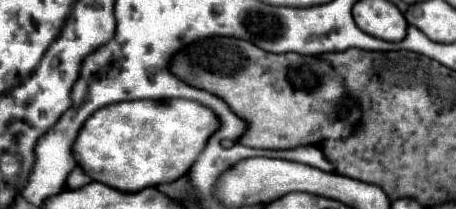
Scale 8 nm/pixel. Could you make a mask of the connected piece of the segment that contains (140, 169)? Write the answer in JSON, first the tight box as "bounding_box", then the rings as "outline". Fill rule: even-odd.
{"bounding_box":[73,99,221,191],"outline":[[[167,99],[167,101],[125,101],[99,109],[89,117],[85,129],[81,129],[77,137],[77,145],[73,151],[77,153],[79,167],[93,179],[121,191],[139,191],[145,187],[161,185],[183,177],[191,165],[197,161],[199,153],[207,145],[209,137],[221,127],[219,117],[199,101],[191,99]]]}

